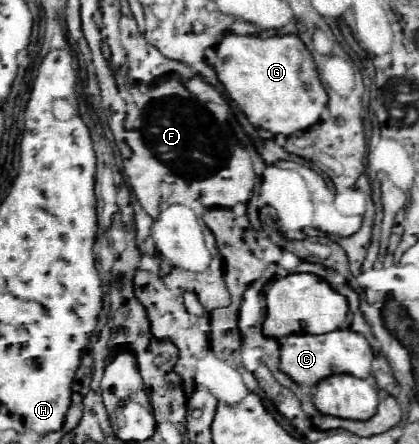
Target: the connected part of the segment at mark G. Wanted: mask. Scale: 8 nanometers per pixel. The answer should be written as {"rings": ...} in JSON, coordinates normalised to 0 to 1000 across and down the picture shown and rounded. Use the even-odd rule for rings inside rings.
{"rings":[[[537,77],[537,86],[518,99],[518,140],[513,162],[523,185],[537,194],[547,221],[575,243],[575,252],[589,261],[589,270],[628,293],[642,293],[652,302],[695,306],[709,297],[733,293],[747,284],[766,252],[780,239],[780,207],[766,194],[757,176],[757,158],[747,144],[747,131],[714,81],[680,77],[680,81],[570,81],[570,77]]]}

